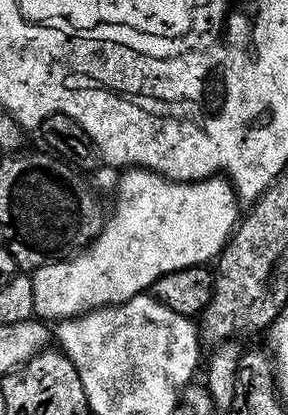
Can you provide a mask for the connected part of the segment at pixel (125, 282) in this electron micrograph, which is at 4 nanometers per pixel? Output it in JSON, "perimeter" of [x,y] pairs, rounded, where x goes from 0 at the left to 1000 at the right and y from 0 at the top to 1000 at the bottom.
{"perimeter":[[[469,402],[448,405],[441,412],[420,417],[431,419],[420,422],[417,448],[403,455],[403,516],[396,516],[392,523],[385,516],[382,530],[361,545],[361,559],[330,573],[302,600],[219,629],[184,629],[177,639],[153,639],[108,660],[111,680],[118,682],[125,752],[156,776],[205,778],[257,764],[278,764],[292,754],[316,754],[326,745],[361,745],[372,735],[420,735],[431,725],[448,725],[469,716],[510,708],[517,699],[549,682],[549,672],[563,672],[604,653],[719,641],[760,622],[764,612],[778,605],[778,593],[802,581],[806,564],[816,561],[826,549],[826,535],[840,523],[840,504],[833,513],[830,499],[837,501],[837,496],[826,492],[819,460],[788,434],[587,436],[580,427],[556,427],[545,417],[517,412],[517,407],[476,407]]]}

